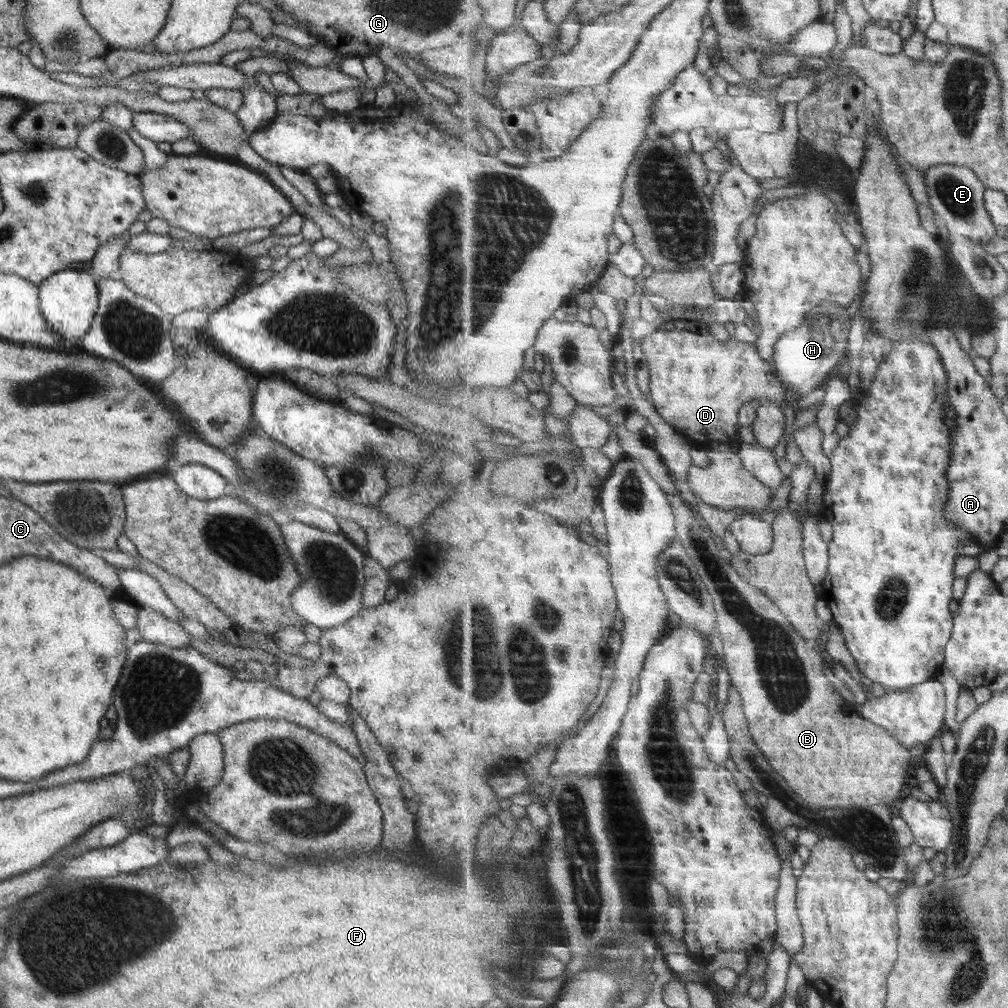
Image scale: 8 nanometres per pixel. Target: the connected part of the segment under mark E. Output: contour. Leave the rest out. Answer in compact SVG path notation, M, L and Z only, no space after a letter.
M940 164L926 169L925 173L932 210L951 233L961 234L981 244L997 238L998 229L984 203L987 188L974 170L957 164Z

